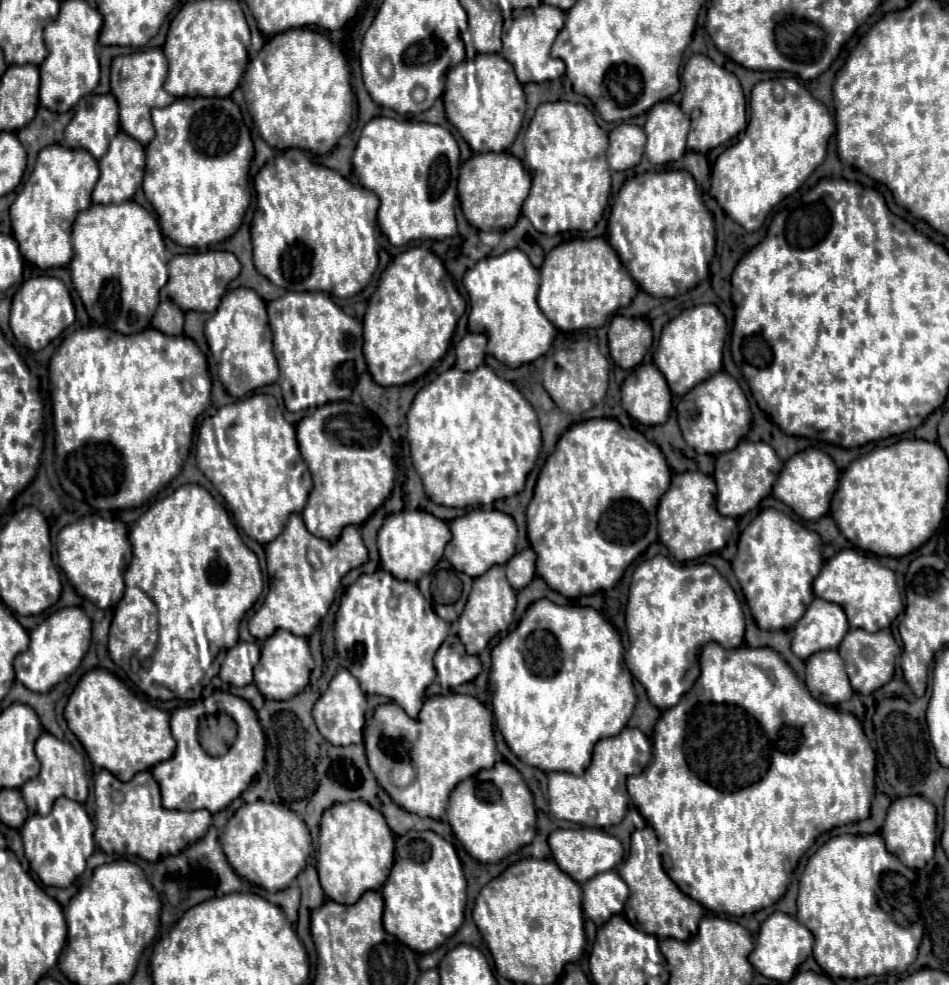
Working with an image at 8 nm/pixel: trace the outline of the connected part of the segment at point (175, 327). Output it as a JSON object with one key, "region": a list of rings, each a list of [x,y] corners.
{"region":[[[162,301],[152,319],[152,327],[166,335],[182,335],[184,313],[174,305],[174,301]]]}

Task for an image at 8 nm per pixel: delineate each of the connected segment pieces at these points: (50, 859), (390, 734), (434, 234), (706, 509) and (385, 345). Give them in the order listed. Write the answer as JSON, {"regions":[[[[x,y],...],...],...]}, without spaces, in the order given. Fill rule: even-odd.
{"regions":[[[[60,797],[50,815],[30,815],[20,829],[24,851],[30,869],[36,871],[44,885],[70,887],[86,868],[88,858],[95,851],[94,825],[84,807],[72,799]]],[[[434,695],[428,697],[416,719],[408,717],[402,707],[396,703],[384,703],[374,709],[372,721],[364,729],[364,747],[370,763],[370,771],[382,789],[392,797],[394,803],[402,809],[416,813],[420,817],[440,819],[444,815],[450,791],[458,781],[472,777],[482,769],[492,769],[496,761],[496,743],[494,743],[492,713],[470,695]]],[[[374,117],[368,121],[360,133],[360,141],[352,157],[354,175],[364,189],[370,189],[380,199],[378,225],[388,241],[396,247],[406,245],[414,239],[446,239],[456,235],[454,205],[458,199],[456,181],[460,167],[460,151],[452,133],[442,125],[432,125],[426,121],[396,121],[388,117]]],[[[686,471],[672,477],[670,489],[664,493],[658,507],[658,535],[676,561],[692,561],[724,549],[734,529],[736,519],[722,517],[716,511],[716,485],[710,475],[700,471]]],[[[414,247],[395,256],[384,269],[376,293],[370,297],[364,315],[364,357],[374,381],[382,387],[404,385],[424,375],[436,361],[444,357],[452,342],[454,327],[466,309],[466,301],[456,291],[442,259],[430,249]]]]}

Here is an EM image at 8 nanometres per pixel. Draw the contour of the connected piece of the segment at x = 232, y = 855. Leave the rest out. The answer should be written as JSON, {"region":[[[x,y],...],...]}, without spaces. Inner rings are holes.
{"region":[[[254,801],[244,803],[232,815],[220,835],[220,845],[228,857],[228,863],[240,877],[276,893],[286,889],[304,869],[312,841],[304,821],[286,805]]]}

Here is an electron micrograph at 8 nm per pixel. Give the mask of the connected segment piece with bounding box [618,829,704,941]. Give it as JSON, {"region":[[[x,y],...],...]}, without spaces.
{"region":[[[652,829],[634,831],[630,839],[630,855],[618,869],[620,877],[624,879],[630,890],[624,915],[633,926],[642,925],[635,928],[646,931],[654,937],[660,937],[660,939],[674,937],[678,941],[684,941],[698,931],[698,921],[704,915],[704,907],[698,905],[696,901],[690,901],[690,897],[686,897],[674,885],[674,881],[670,881],[670,877],[662,867],[660,853],[654,847],[648,847],[648,843],[656,843]]]}

